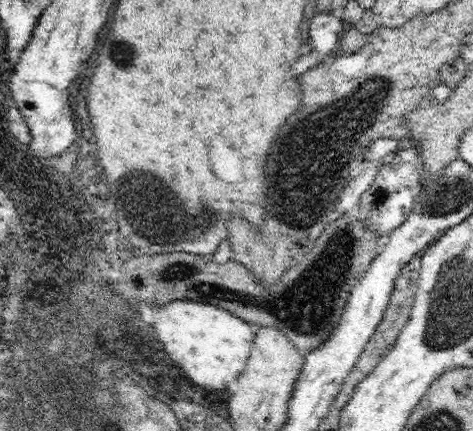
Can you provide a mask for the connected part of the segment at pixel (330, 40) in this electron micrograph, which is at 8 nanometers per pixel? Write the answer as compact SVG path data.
M324 11L317 13L317 15L312 19L312 22L309 25L309 36L312 46L312 52L319 54L319 60L316 64L320 64L324 58L327 58L327 55L333 54L335 51L338 51L339 46L339 37L343 32L342 28L342 19L340 14L334 14L330 11Z

